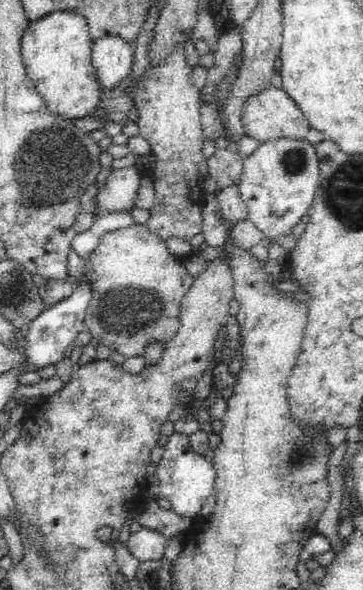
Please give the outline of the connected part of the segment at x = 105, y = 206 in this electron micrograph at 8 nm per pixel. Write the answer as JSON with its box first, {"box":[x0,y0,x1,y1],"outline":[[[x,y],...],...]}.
{"box":[96,165,142,213],"outline":[[[137,165],[113,169],[106,184],[99,188],[96,210],[114,213],[128,210],[134,205],[142,174]]]}

